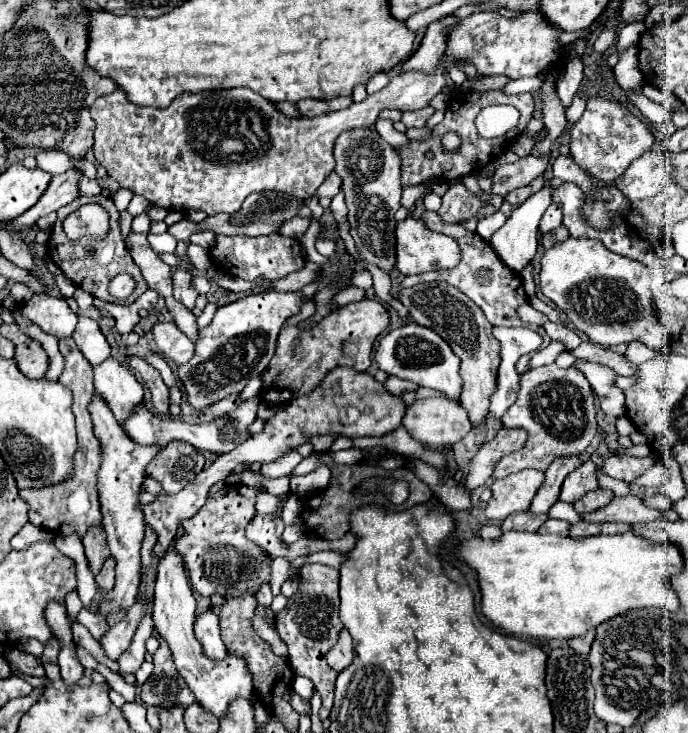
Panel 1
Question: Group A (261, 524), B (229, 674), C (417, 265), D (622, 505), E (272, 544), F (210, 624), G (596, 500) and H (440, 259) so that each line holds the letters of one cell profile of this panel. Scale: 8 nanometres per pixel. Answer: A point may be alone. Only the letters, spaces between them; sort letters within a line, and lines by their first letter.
A E
B
C H
D
F
G

